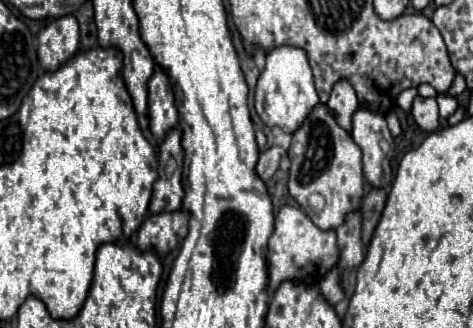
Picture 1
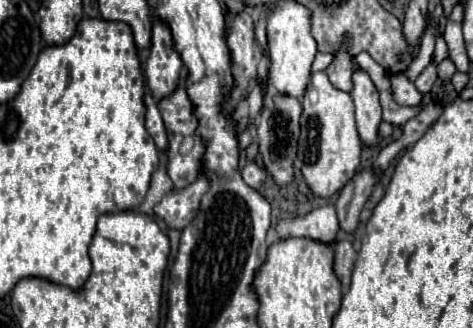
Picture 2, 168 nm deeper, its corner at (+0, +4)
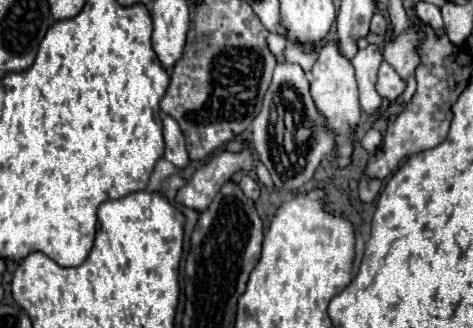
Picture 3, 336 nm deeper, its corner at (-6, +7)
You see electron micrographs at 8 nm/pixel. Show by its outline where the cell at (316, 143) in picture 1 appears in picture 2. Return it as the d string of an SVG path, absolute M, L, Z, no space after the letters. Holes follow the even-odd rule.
M325 71L311 73L311 81L303 95L301 115L301 139L297 159L301 173L319 197L329 197L339 191L357 171L361 159L361 139L355 127L355 109L349 93L331 85Z

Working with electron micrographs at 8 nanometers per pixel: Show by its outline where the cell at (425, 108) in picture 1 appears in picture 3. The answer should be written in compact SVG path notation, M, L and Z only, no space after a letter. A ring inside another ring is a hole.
M383 62L379 68L379 78L377 78L377 92L387 98L389 102L397 100L405 92L405 80L391 68L391 64Z

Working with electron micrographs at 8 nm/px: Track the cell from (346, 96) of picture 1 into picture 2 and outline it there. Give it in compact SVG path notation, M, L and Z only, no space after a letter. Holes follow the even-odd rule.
M339 49L333 53L333 61L327 67L329 81L341 89L341 91L351 91L351 73L353 73L353 57L347 49Z

